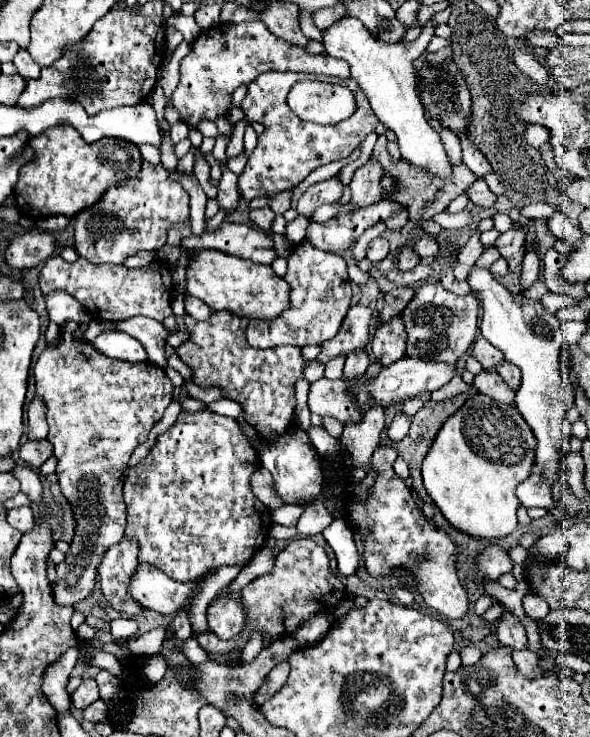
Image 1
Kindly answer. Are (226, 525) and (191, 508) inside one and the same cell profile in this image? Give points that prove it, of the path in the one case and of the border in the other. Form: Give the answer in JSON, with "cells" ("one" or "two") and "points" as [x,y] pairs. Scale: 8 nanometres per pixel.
{"cells":"one","points":[[223,531],[201,510]]}

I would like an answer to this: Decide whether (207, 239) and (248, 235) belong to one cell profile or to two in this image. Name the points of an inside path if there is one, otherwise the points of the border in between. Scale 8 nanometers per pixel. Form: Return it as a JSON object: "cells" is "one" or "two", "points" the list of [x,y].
{"cells":"one","points":[[232,236],[246,244]]}

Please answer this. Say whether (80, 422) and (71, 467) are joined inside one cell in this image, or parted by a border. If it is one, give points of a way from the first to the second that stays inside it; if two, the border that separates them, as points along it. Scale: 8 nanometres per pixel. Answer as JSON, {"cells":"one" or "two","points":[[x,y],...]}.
{"cells":"one","points":[[72,445]]}

